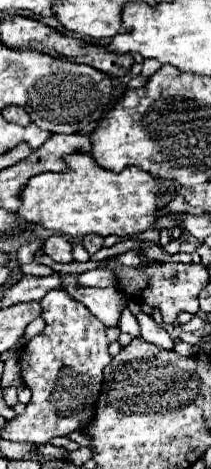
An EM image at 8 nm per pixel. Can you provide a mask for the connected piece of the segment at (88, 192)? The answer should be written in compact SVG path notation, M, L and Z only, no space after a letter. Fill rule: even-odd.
M73 153L63 157L69 171L65 173L39 173L27 181L21 191L21 209L17 211L27 223L37 223L53 233L63 233L73 239L83 239L89 233L107 237L131 237L153 227L157 213L159 189L173 191L169 181L157 181L149 173L129 167L113 173L95 165L87 153Z

